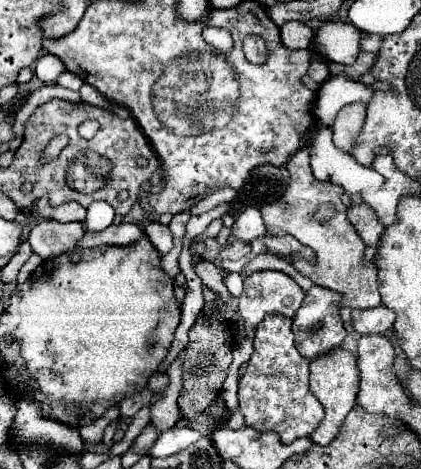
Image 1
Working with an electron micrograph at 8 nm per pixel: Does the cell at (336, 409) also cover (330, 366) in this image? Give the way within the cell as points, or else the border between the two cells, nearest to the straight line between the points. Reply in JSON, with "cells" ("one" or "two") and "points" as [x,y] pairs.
{"cells":"one","points":[[348,374]]}

